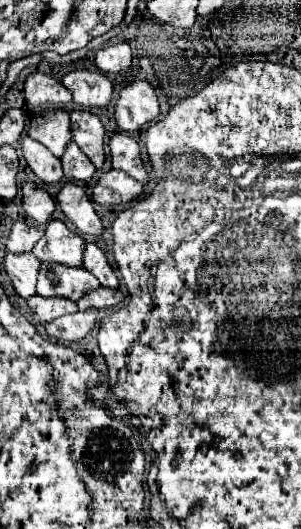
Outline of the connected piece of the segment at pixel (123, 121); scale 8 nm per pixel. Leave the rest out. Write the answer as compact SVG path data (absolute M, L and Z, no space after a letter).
M134 80L122 88L116 102L116 122L122 132L140 132L160 114L154 88L146 80Z

